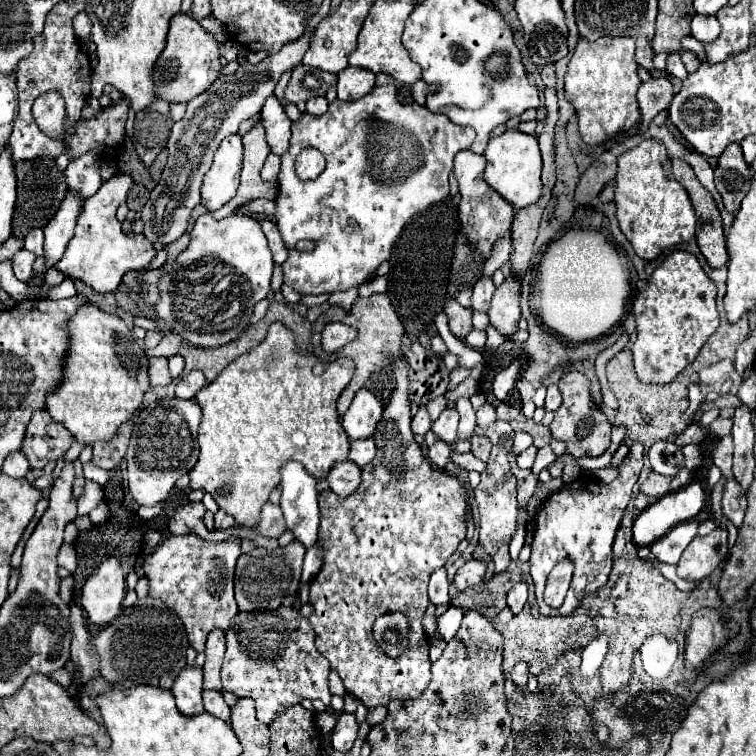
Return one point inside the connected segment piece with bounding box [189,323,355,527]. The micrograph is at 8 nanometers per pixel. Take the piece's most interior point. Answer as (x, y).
(271, 405)

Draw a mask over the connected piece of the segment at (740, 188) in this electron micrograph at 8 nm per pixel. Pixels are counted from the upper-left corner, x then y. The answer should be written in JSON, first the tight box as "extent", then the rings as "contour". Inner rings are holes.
{"extent":[715,143,751,215],"contour":[[[731,143],[719,157],[715,169],[715,187],[723,199],[725,209],[735,215],[751,187],[751,171],[737,143]]]}

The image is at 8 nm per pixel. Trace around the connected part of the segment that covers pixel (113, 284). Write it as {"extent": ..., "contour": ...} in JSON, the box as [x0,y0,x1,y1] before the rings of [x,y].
{"extent":[55,175,155,293],"contour":[[[131,175],[111,177],[109,181],[103,181],[99,191],[83,203],[81,213],[77,217],[77,225],[75,225],[75,235],[69,241],[69,245],[67,245],[61,261],[55,265],[55,269],[59,269],[61,273],[65,273],[71,279],[83,281],[85,285],[93,287],[99,293],[111,293],[119,287],[119,283],[127,271],[143,269],[151,263],[151,259],[155,257],[153,243],[147,241],[143,233],[141,235],[123,233],[121,223],[115,217],[117,207],[121,203],[125,203],[131,185],[133,185]]]}

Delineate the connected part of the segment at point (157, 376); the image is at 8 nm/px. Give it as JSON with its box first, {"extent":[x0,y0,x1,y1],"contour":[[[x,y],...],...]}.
{"extent":[149,357,173,387],"contour":[[[151,357],[149,377],[151,377],[151,387],[173,383],[173,377],[171,377],[171,373],[167,369],[167,359],[165,357]]]}

